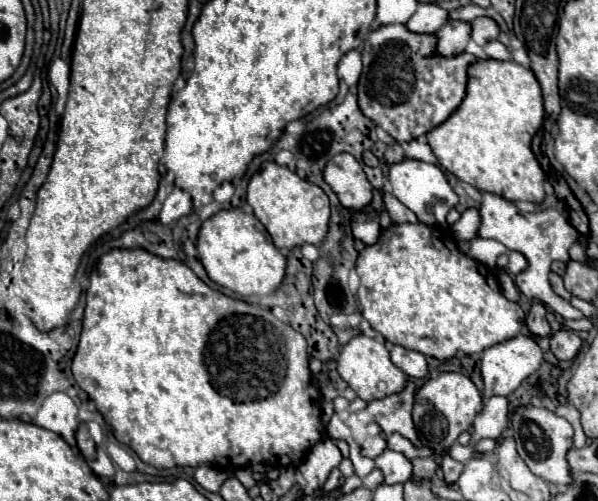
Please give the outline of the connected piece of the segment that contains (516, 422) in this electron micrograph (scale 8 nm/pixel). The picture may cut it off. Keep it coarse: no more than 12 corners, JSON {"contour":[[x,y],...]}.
{"contour":[[547,408],[511,414],[517,452],[533,474],[571,482],[573,428]]}

